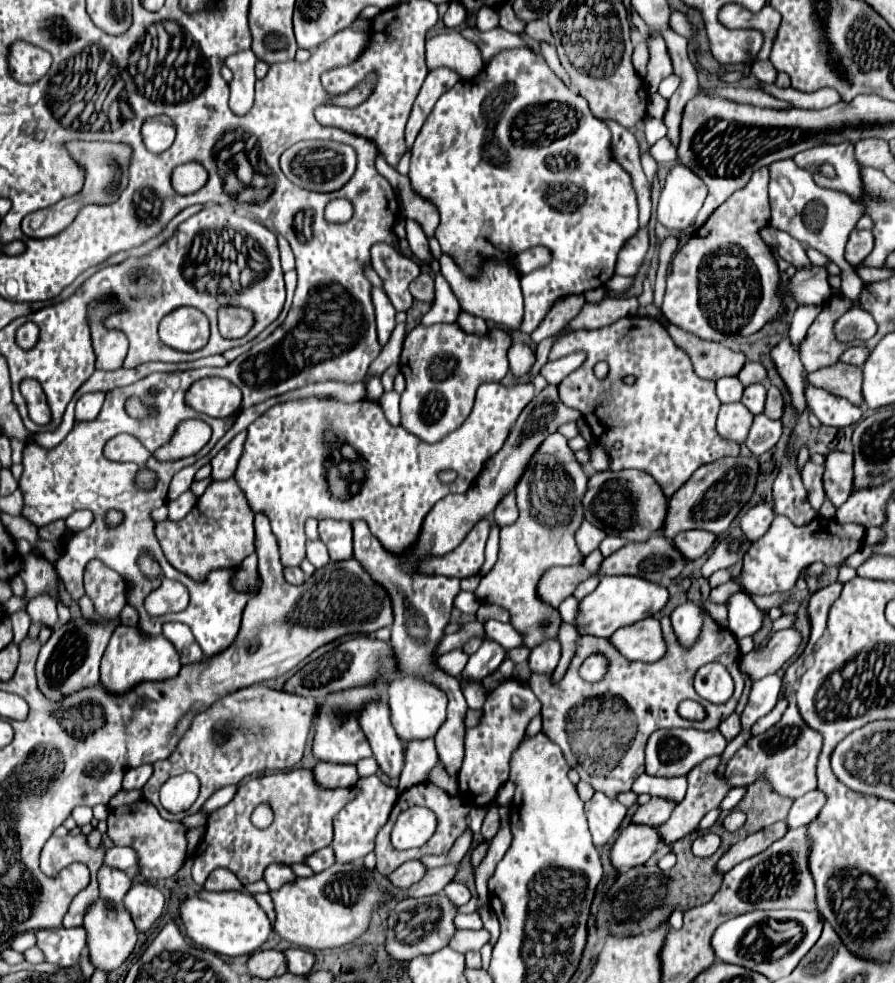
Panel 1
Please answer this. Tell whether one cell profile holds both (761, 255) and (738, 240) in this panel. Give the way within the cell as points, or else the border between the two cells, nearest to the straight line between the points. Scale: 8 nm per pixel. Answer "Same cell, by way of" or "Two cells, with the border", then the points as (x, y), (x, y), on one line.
Same cell, by way of (751, 244)

